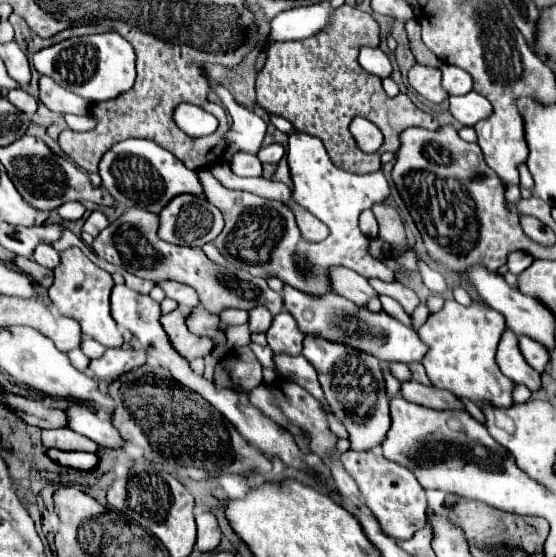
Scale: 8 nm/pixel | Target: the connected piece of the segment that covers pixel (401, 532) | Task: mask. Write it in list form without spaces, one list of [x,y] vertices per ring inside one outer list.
[[[348,450],[340,456],[348,474],[356,480],[364,504],[376,514],[382,528],[396,540],[410,540],[426,524],[426,492],[412,472],[376,452]]]

